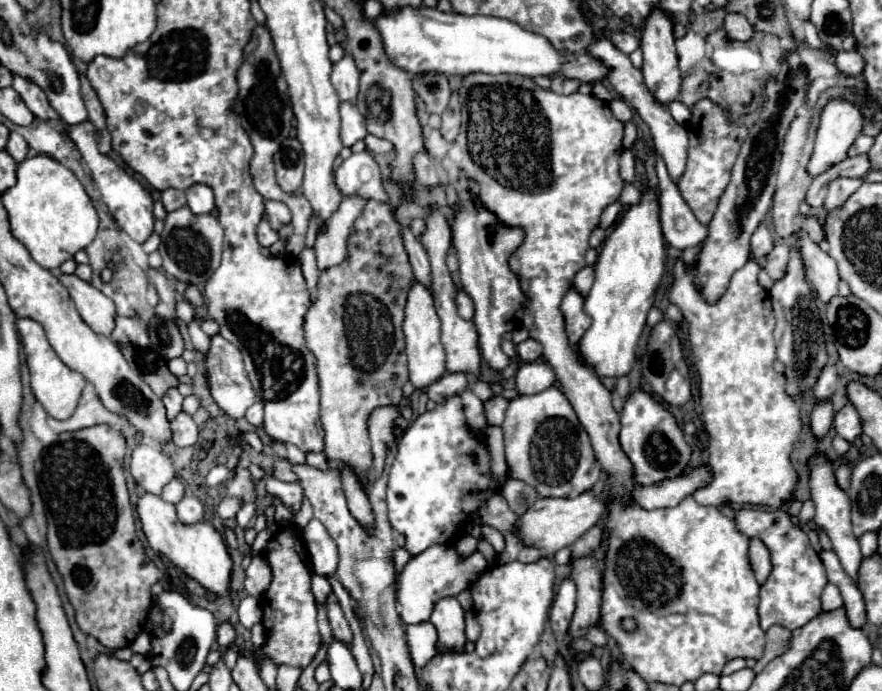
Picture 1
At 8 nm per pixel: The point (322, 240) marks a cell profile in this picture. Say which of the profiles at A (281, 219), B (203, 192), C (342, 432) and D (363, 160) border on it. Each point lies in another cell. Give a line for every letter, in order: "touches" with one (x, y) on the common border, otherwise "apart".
A: apart
B: apart
C: touches (348, 239)
D: touches (357, 195)

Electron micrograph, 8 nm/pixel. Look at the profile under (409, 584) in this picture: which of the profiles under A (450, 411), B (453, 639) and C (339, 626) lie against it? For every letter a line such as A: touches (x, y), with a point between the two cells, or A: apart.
A: touches (434, 544)
B: touches (437, 601)
C: apart

